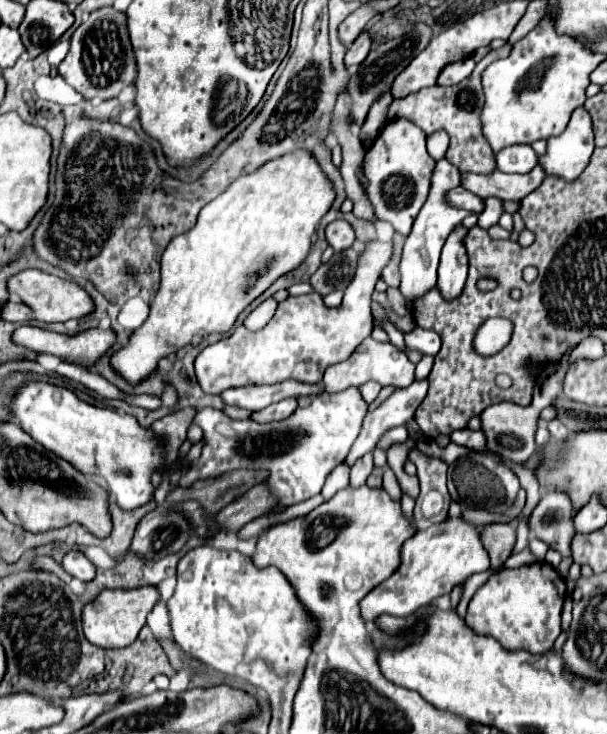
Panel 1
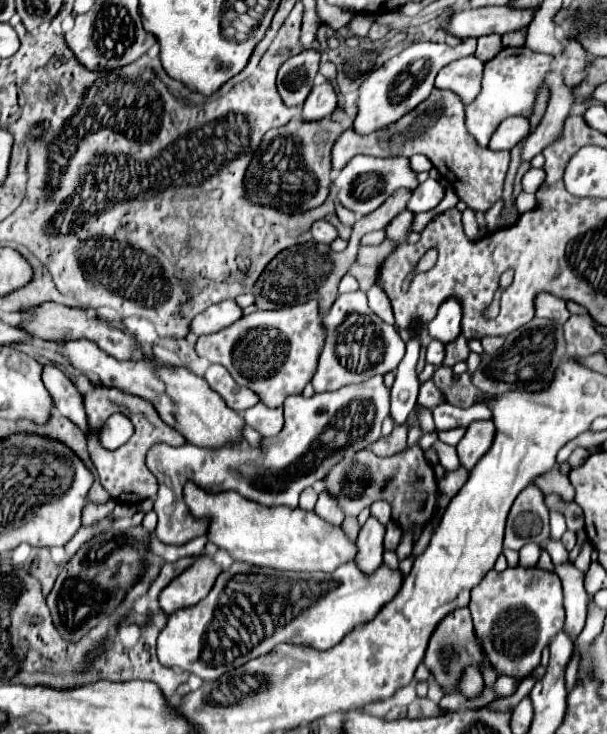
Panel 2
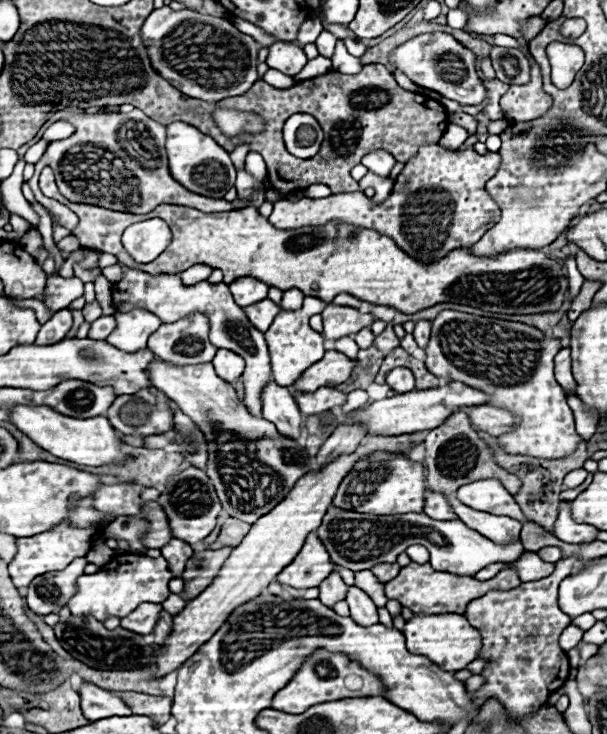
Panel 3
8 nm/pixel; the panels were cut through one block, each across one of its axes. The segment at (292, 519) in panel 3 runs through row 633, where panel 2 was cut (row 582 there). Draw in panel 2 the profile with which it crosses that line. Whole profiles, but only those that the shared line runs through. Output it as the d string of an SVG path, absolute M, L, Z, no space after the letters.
M198 556L186 572L176 576L160 594L158 602L160 608L170 614L180 608L188 608L204 600L214 586L216 576L222 572L222 566L218 566L210 556Z

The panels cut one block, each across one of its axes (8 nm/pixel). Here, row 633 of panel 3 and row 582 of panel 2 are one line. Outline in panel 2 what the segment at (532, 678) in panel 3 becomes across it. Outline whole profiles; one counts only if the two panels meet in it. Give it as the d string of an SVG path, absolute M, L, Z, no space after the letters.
M506 568L504 572L490 570L486 578L478 586L474 586L470 604L468 604L474 620L474 630L476 636L490 658L492 666L500 676L514 676L514 678L526 678L538 664L540 664L540 654L548 646L548 642L554 638L554 634L564 626L564 594L562 594L562 582L558 574L546 572L540 568Z

